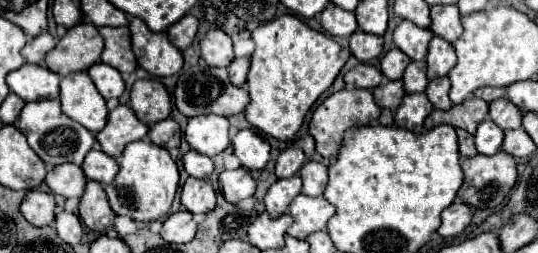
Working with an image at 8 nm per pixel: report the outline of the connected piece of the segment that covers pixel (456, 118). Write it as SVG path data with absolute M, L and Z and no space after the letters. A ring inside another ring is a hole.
M467 98L467 102L463 102L461 106L453 104L449 110L433 110L427 118L425 118L425 128L431 130L439 124L449 124L453 128L463 128L469 134L475 134L479 122L483 122L489 114L489 104L481 98Z

